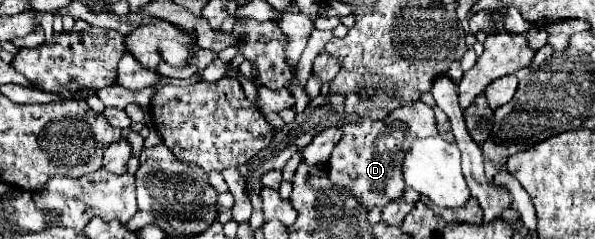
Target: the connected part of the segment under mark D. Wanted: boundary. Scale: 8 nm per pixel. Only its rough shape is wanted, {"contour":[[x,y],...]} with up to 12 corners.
{"contour":[[404,104],[344,124],[328,170],[366,208],[404,194],[402,158],[436,136],[434,110]]}

